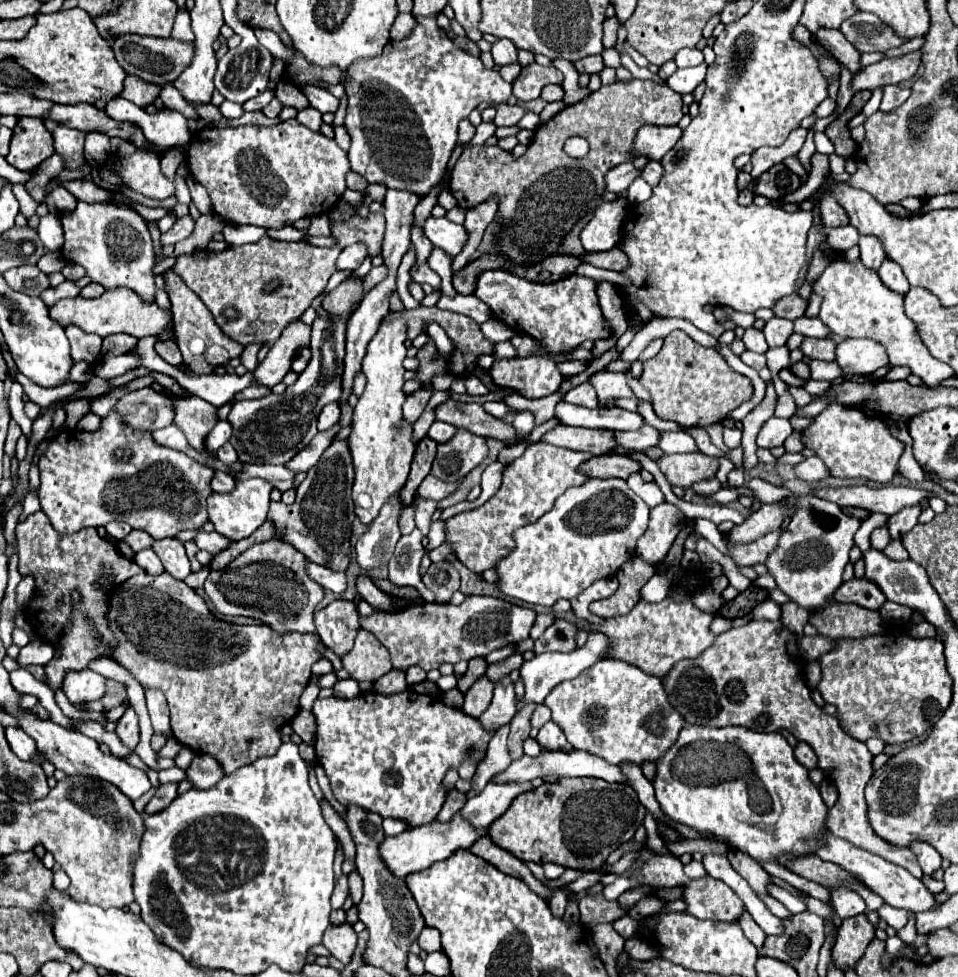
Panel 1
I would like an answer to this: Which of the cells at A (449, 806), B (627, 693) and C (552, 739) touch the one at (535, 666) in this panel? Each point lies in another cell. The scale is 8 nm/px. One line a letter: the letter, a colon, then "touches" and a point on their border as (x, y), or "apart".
A: apart
B: touches (574, 677)
C: apart

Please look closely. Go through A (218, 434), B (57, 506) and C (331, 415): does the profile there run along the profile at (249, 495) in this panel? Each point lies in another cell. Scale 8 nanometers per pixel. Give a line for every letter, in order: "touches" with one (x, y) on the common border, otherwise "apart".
A: apart
B: touches (206, 506)
C: apart

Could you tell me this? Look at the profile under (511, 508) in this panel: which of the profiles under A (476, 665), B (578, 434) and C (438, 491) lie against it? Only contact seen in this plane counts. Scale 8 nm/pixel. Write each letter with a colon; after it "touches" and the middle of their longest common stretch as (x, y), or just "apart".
A: apart
B: touches (566, 448)
C: apart

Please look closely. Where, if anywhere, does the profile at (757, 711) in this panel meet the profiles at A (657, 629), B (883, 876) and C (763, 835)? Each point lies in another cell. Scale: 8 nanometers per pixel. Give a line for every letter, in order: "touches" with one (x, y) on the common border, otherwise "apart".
A: touches (690, 658)
B: touches (876, 854)
C: touches (733, 725)

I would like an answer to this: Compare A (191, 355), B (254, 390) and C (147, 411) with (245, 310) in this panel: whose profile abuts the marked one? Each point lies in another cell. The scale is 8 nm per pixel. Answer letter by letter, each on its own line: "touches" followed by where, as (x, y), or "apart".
A: touches (207, 308)
B: apart
C: apart

